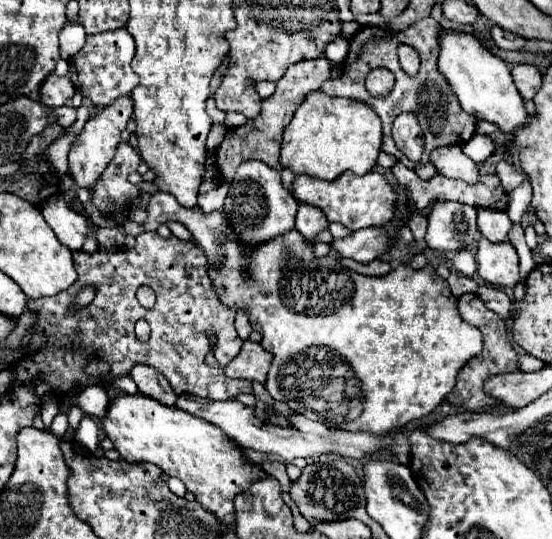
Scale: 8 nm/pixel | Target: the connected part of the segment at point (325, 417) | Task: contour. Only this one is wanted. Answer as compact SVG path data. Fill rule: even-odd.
M152 193L150 203L148 203L148 219L142 225L144 231L156 231L156 227L160 223L166 221L180 221L182 225L186 225L186 229L194 235L194 239L200 243L200 247L204 249L206 257L208 257L208 267L210 267L210 277L216 285L216 293L220 293L220 297L224 297L226 305L236 305L238 309L248 307L250 311L250 321L254 331L262 333L262 347L270 353L274 353L274 361L268 373L268 381L266 381L266 389L268 393L278 399L288 403L292 409L296 409L298 413L308 417L313 421L326 423L332 429L342 429L342 431L364 431L364 433L372 433L378 437L396 433L398 429L402 429L408 421L418 419L422 415L428 415L450 391L452 385L456 383L456 375L458 371L466 365L466 361L470 361L472 357L482 353L482 333L480 329L476 329L474 325L466 323L460 313L458 313L458 299L450 293L448 289L448 281L438 277L436 269L432 265L426 265L424 269L412 269L410 265L400 265L394 271L390 271L388 275L382 277L366 277L360 275L356 271L350 271L346 267L342 267L338 261L322 261L322 263L312 263L312 247L306 243L306 239L300 239L298 233L286 233L286 237L276 237L276 241L270 241L268 245L262 245L260 249L256 249L256 253L246 253L240 247L236 247L236 237L232 233L232 229L226 223L226 217L222 211L216 211L212 215L204 215L200 211L200 207L194 209L186 209L182 207L170 193ZM244 271L250 271L250 277L244 277Z

